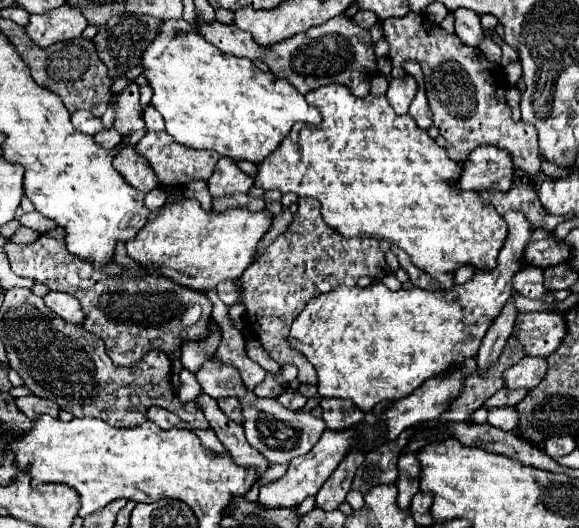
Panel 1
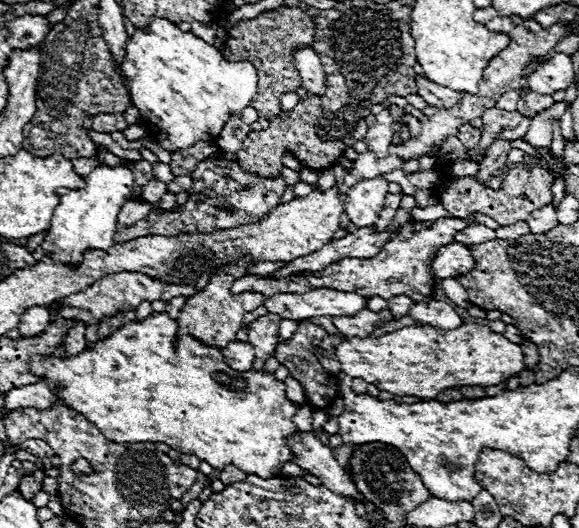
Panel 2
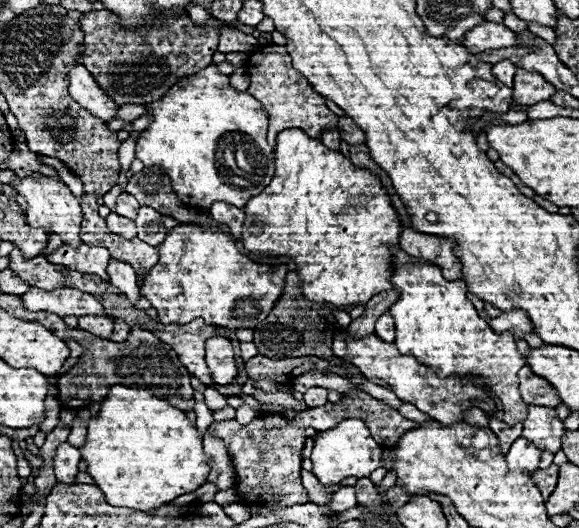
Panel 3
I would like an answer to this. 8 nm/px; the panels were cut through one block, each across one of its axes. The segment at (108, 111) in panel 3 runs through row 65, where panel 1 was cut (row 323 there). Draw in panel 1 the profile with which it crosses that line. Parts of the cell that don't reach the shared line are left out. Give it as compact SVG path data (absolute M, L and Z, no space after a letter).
M50 290L44 296L44 304L52 312L56 312L60 318L64 318L66 322L72 322L72 324L82 324L84 322L84 312L80 308L80 302L74 296L68 296L66 292Z

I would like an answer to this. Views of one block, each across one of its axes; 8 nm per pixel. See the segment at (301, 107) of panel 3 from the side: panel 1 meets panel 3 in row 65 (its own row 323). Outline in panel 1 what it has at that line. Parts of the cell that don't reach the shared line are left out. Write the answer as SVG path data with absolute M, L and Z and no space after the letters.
M300 198L298 206L298 214L294 216L294 222L288 226L288 230L278 236L254 262L254 276L248 276L248 270L240 276L238 282L242 282L244 292L236 290L238 282L222 282L216 290L218 298L226 306L236 304L238 300L244 302L248 326L270 358L274 358L278 364L294 364L302 384L316 384L314 366L306 360L304 354L294 352L288 346L288 334L294 318L302 312L312 296L330 292L340 284L354 286L360 276L380 280L390 274L390 268L384 260L384 252L380 250L378 240L340 236L322 220L320 204L314 198Z

